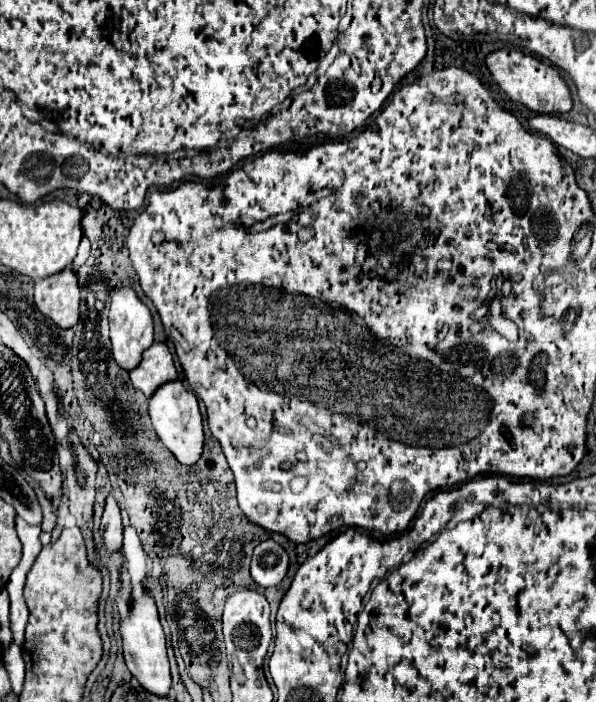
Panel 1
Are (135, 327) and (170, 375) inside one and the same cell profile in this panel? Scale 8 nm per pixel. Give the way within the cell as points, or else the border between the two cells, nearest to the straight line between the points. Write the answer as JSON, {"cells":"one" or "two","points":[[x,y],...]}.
{"cells":"two","points":[[129,372],[136,365],[140,364],[142,353],[149,349],[150,345],[156,341]]}

